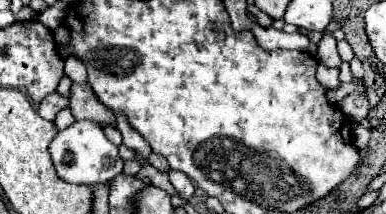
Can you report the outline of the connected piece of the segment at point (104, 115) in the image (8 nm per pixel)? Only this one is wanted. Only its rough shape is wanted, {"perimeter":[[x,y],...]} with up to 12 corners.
{"perimeter":[[73,84],[69,110],[75,120],[117,126],[89,84]]}

